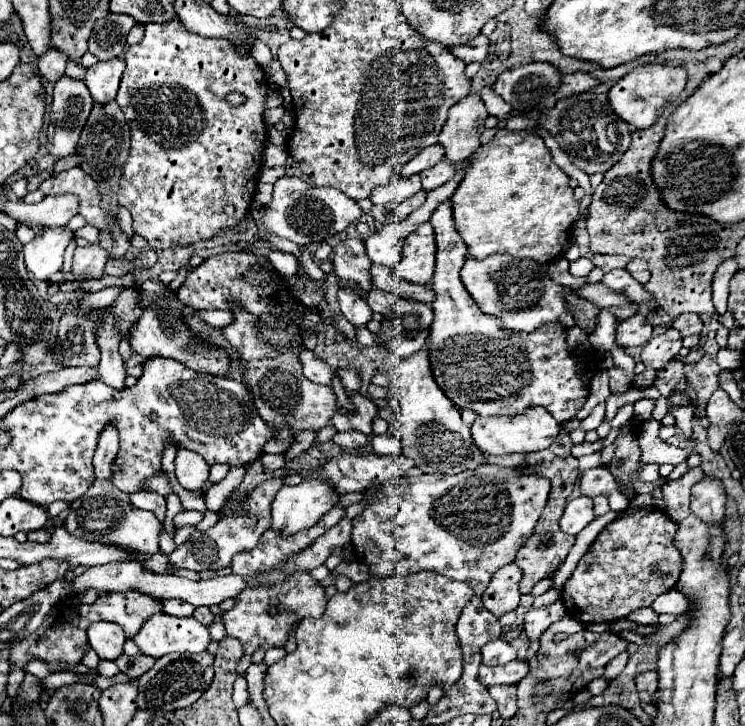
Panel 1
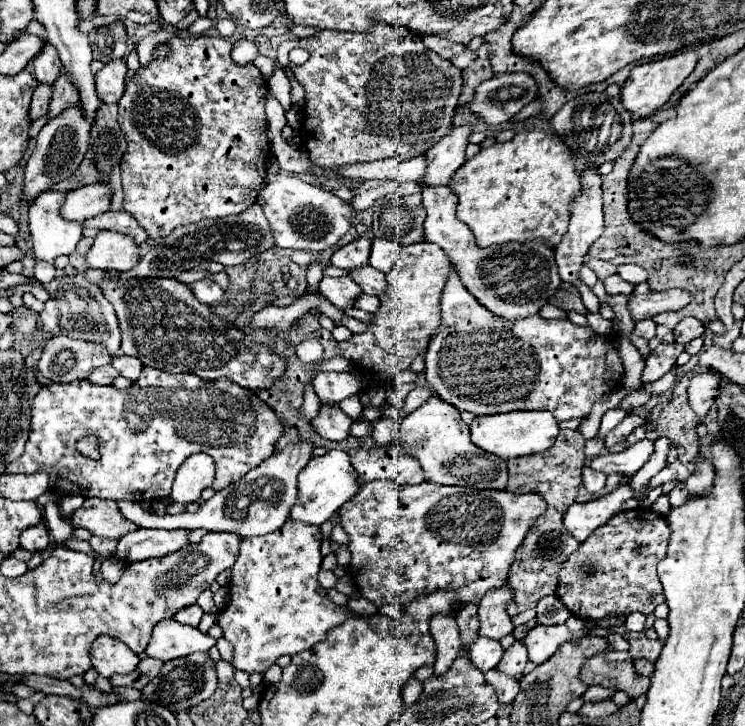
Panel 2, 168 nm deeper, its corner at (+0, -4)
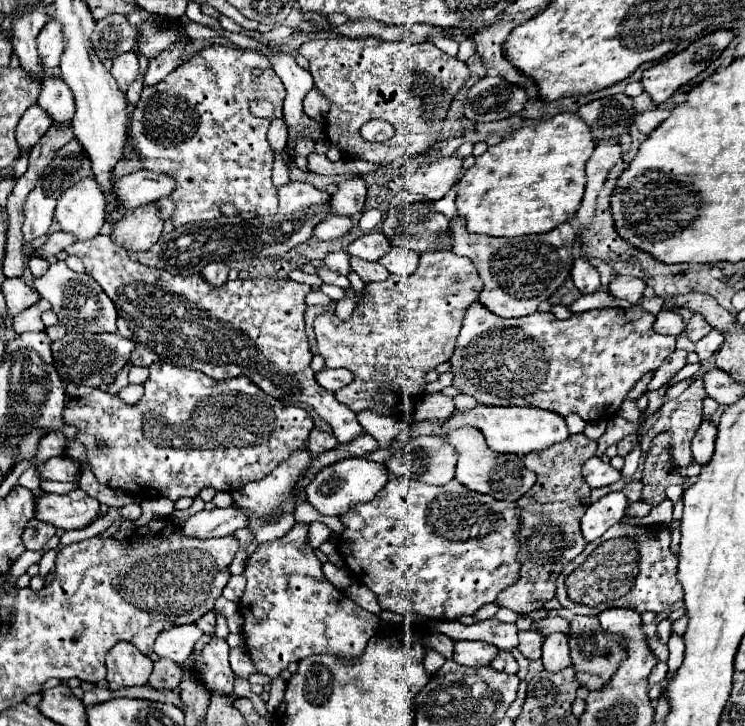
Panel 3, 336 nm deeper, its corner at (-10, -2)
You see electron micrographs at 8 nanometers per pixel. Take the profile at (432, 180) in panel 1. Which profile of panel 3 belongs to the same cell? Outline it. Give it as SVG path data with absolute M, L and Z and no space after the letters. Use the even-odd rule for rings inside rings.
M458 217L450 221L450 233L454 241L452 253L468 257L478 269L480 279L484 281L480 303L502 319L534 313L538 303L546 301L568 279L574 263L574 243L578 239L574 225L568 221L562 223L558 229L552 229L550 233L504 239L468 233L462 217Z

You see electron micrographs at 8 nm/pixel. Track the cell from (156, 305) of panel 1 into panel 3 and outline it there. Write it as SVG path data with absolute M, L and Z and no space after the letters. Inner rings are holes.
M96 235L94 239L78 241L76 245L70 245L64 249L68 255L76 255L82 259L86 273L94 275L94 279L100 283L104 293L114 301L118 311L118 335L128 337L134 341L136 349L130 355L130 363L138 367L150 367L152 363L166 361L184 365L190 369L198 369L206 373L212 379L232 379L246 375L250 381L254 381L264 393L272 395L274 399L286 401L286 403L306 403L310 405L332 429L334 437L340 443L350 443L362 433L362 427L356 419L356 415L336 401L334 393L320 387L314 379L312 367L310 367L310 345L304 331L304 311L306 303L304 297L308 295L310 287L280 279L280 277L256 277L256 279L236 279L224 283L224 287L210 287L202 275L172 275L168 271L160 271L154 267L146 267L134 259L128 257L128 253L118 247L110 237Z

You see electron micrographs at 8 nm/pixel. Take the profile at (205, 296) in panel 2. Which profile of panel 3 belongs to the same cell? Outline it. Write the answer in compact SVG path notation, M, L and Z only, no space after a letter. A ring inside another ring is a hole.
M208 263L208 265L204 267L202 275L206 277L206 281L208 281L210 285L220 287L222 283L228 281L228 271L230 271L230 269L228 269L226 263Z

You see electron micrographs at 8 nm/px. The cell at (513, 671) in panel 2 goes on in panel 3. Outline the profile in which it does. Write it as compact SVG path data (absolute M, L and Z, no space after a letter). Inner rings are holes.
M518 631L518 637L520 637L518 649L522 651L522 655L528 659L540 659L544 635L540 635L538 631Z

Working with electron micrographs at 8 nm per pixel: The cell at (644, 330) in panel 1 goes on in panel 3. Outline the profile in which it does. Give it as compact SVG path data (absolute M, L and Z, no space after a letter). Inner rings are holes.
M664 309L658 313L656 317L656 323L654 323L654 331L656 333L662 333L662 335L674 335L678 337L682 331L684 331L684 321L682 321L682 315L676 313L676 311L670 311L670 309Z

